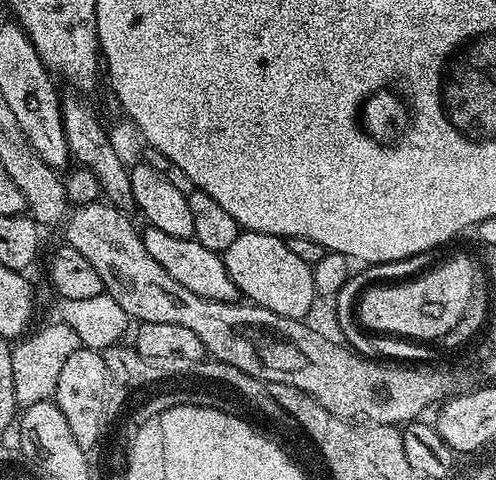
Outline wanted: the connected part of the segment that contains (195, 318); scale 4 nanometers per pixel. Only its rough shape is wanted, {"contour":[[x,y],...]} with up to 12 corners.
{"contour":[[79,204],[65,242],[138,323],[328,413],[407,425],[474,371],[366,358],[174,280],[125,210]]}

